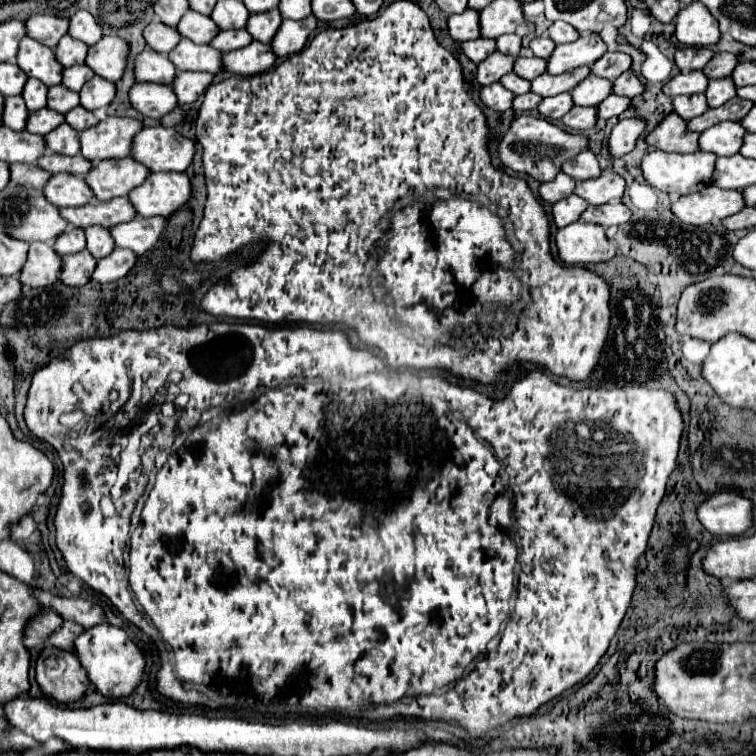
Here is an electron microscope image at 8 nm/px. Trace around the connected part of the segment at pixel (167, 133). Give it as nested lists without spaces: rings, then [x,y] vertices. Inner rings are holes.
[[[165,126],[143,128],[135,134],[131,144],[131,158],[147,166],[149,172],[185,172],[193,160],[193,154],[193,142]]]

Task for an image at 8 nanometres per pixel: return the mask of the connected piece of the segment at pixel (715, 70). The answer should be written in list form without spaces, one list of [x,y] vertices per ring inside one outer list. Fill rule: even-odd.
[[[719,52],[715,54],[707,66],[703,68],[703,74],[713,80],[713,78],[727,78],[731,74],[731,70],[737,66],[737,58],[729,52]]]

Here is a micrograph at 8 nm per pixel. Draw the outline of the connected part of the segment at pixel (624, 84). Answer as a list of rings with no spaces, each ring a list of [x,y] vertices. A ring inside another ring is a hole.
[[[631,70],[623,72],[619,78],[613,80],[613,94],[617,94],[617,96],[633,98],[633,96],[637,96],[641,92],[643,92],[643,84],[639,82],[637,74],[631,72]]]

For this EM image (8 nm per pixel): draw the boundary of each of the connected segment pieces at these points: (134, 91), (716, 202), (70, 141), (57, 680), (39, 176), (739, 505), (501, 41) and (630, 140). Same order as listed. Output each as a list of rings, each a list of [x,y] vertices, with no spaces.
[[[135,82],[131,86],[129,102],[143,116],[157,118],[157,120],[169,114],[177,106],[177,100],[169,86],[147,84],[147,82]]]
[[[707,186],[695,194],[681,196],[669,208],[681,222],[691,226],[709,224],[713,220],[723,220],[743,210],[743,196],[735,190],[723,190],[717,186]]]
[[[67,124],[57,126],[49,134],[43,136],[45,146],[55,152],[55,154],[65,154],[65,156],[75,156],[79,154],[79,138],[77,132],[71,130]]]
[[[45,646],[37,658],[37,684],[47,698],[61,704],[77,702],[87,692],[87,674],[69,650]]]
[[[9,164],[9,172],[15,184],[31,188],[43,188],[47,184],[47,178],[51,178],[51,174],[41,170],[37,164]]]
[[[719,492],[697,508],[697,518],[713,536],[737,536],[751,526],[751,506],[751,500],[739,494]]]
[[[505,34],[497,38],[497,50],[503,54],[511,54],[511,56],[519,56],[521,50],[521,38],[515,34]]]
[[[639,118],[621,120],[609,136],[609,154],[613,158],[621,158],[629,154],[635,148],[635,140],[643,130],[645,130],[645,122]]]

